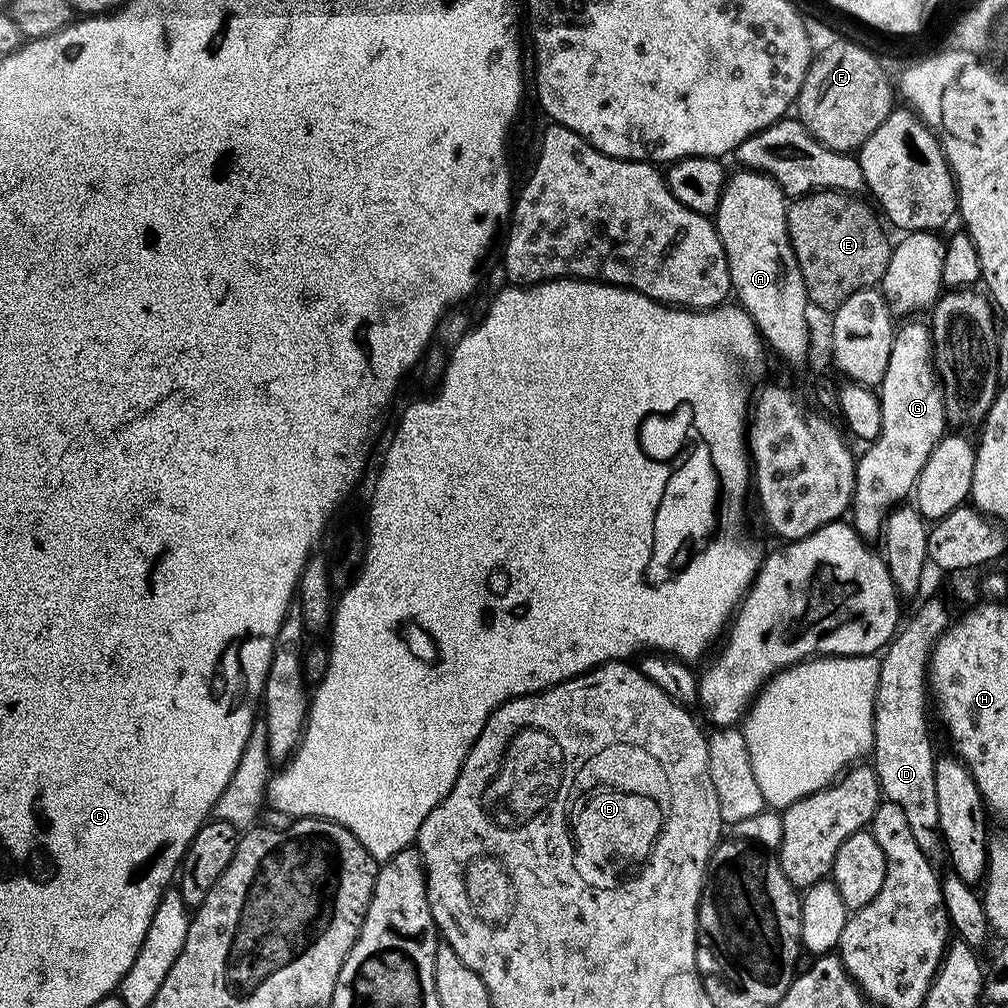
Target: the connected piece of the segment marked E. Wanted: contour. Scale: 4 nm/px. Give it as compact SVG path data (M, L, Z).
M821 189L805 196L797 197L789 203L787 230L799 269L802 271L803 284L809 303L833 312L838 306L860 289L877 285L884 277L892 253L892 242L888 240L879 220L871 208L851 193L837 192L835 189Z

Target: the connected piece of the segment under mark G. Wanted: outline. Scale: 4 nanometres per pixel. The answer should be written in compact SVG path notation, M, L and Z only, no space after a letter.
M916 318L895 329L890 350L890 362L886 366L886 374L878 385L880 409L882 410L882 426L876 439L867 445L864 453L859 453L856 461L856 489L852 495L850 523L858 535L866 542L879 537L884 531L884 519L889 512L901 502L909 499L915 489L916 479L922 474L922 466L926 466L926 458L934 450L934 446L946 434L944 419L944 389L934 371L932 362L932 334L927 323L919 324Z

